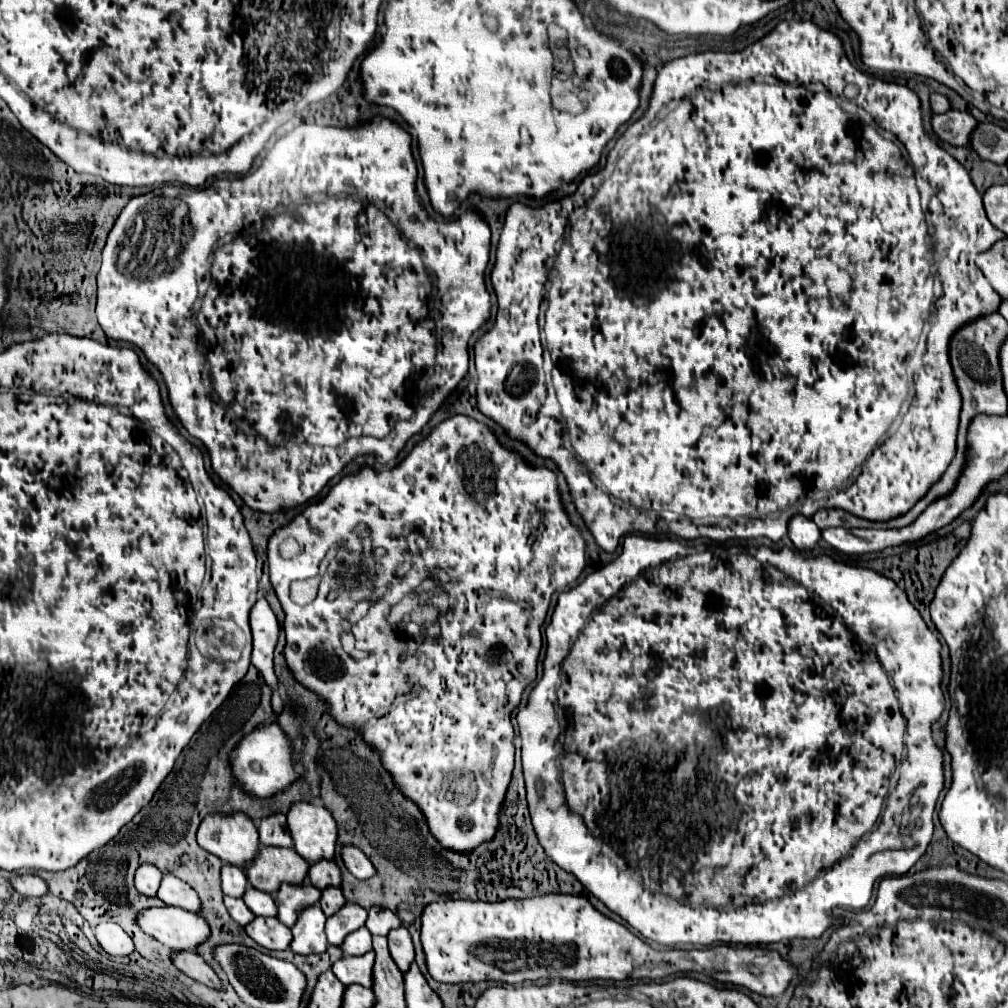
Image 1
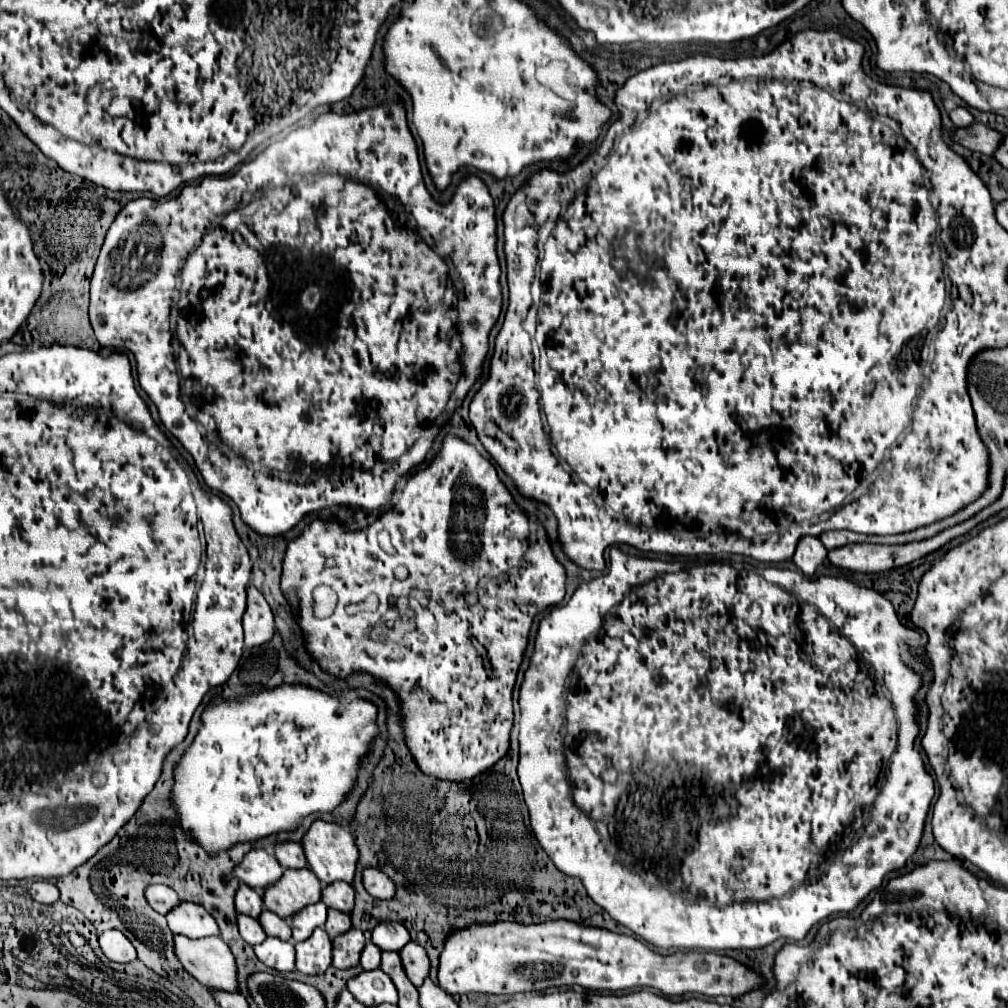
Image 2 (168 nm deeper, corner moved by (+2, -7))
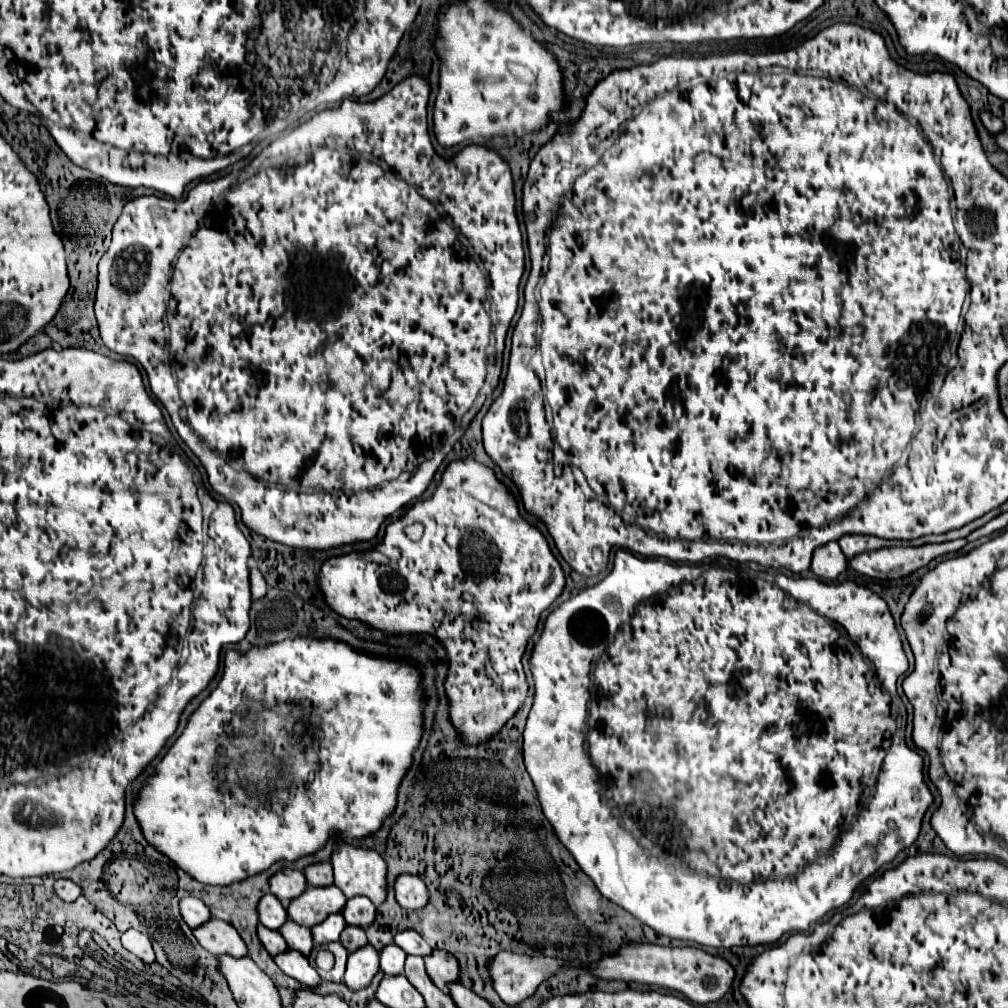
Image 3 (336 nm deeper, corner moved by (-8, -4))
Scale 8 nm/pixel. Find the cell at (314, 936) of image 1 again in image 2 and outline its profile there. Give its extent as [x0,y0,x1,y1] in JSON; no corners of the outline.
[296,929,332,975]

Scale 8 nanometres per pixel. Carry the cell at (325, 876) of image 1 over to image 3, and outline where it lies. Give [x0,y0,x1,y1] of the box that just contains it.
[342,896,376,926]

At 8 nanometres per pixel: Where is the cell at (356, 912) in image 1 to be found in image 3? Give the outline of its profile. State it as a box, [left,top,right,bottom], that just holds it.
[344,944,378,990]

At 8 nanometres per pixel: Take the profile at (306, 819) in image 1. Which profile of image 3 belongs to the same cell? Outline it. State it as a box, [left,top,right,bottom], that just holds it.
[330,836,386,906]

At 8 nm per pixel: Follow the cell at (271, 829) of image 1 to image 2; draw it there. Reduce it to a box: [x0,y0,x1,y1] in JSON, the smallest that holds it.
[276,843,308,869]

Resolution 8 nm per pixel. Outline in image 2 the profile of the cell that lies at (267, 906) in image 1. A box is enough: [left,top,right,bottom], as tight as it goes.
[258,911,292,941]

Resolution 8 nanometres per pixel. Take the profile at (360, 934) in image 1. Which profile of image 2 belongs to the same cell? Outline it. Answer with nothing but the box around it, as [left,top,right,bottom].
[360,943,382,971]

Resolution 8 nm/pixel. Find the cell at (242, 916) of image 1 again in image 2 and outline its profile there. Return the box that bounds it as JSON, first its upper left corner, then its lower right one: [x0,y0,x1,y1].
[238,915,266,945]

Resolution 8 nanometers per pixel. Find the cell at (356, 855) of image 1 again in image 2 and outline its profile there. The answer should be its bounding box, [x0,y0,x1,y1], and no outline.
[364,867,396,901]

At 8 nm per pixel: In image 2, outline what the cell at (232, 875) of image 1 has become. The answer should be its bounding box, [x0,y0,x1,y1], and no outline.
[236,885,262,919]

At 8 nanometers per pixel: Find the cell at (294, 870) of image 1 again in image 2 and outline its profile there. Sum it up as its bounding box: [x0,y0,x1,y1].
[264,869,322,919]

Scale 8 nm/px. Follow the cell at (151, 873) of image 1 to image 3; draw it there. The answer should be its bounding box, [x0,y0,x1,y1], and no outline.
[180,896,210,928]

